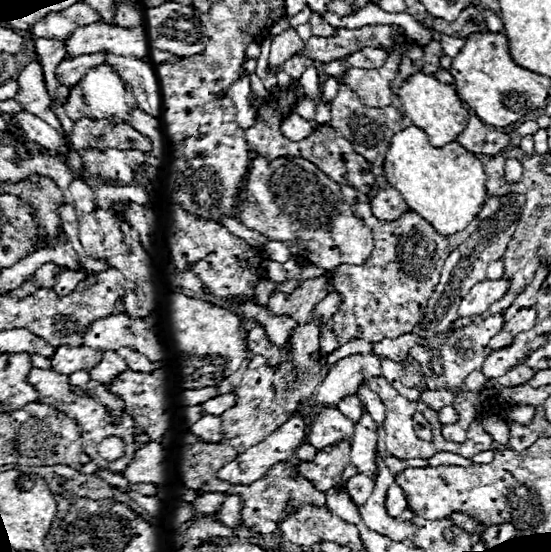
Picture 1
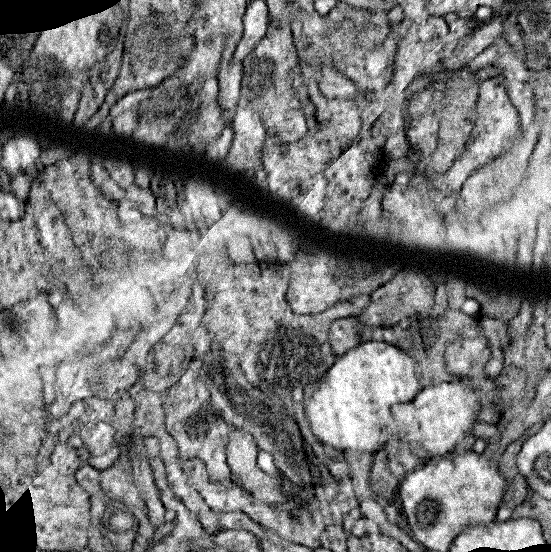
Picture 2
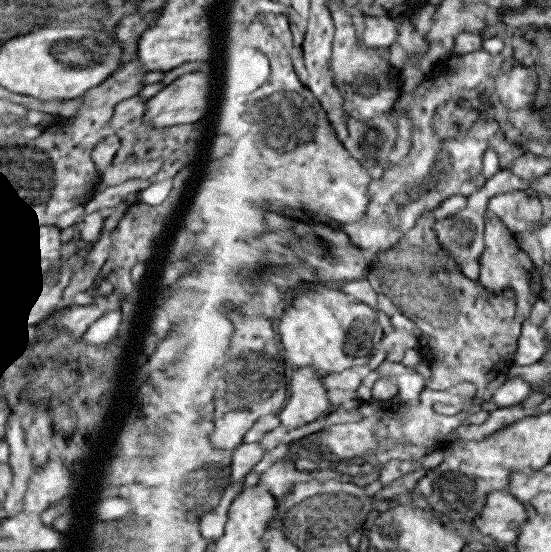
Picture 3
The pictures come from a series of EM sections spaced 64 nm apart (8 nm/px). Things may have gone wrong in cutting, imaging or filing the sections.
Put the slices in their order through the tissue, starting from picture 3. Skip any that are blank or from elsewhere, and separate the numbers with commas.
3, 2, 1

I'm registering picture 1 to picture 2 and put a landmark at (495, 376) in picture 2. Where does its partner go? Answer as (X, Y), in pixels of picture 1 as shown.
(382, 53)

